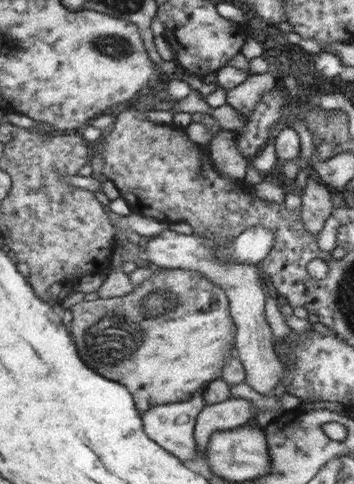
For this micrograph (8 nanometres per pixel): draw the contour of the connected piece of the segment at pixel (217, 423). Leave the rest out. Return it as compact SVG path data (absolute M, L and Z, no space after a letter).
M228 397L222 402L206 404L194 420L194 452L205 450L212 433L252 423L254 414L254 403L243 398Z

